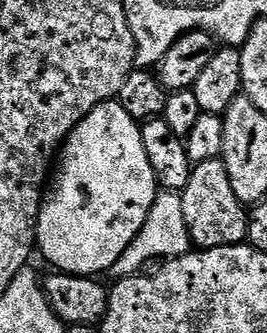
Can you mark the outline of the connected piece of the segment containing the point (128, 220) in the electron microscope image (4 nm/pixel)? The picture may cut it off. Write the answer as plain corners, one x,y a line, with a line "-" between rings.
118,100
107,101
104,105
97,106
63,142
61,160
58,162
50,189
42,198
39,207
38,252
43,252
44,259
55,265
51,267
60,273
72,273
78,277
106,274
115,266
117,259
125,255
125,247
133,243
145,219
149,219
149,211
155,202
157,182
153,175
153,167
149,163
149,155
145,151
145,143
141,139
140,122
134,121
125,112
125,107
121,107

